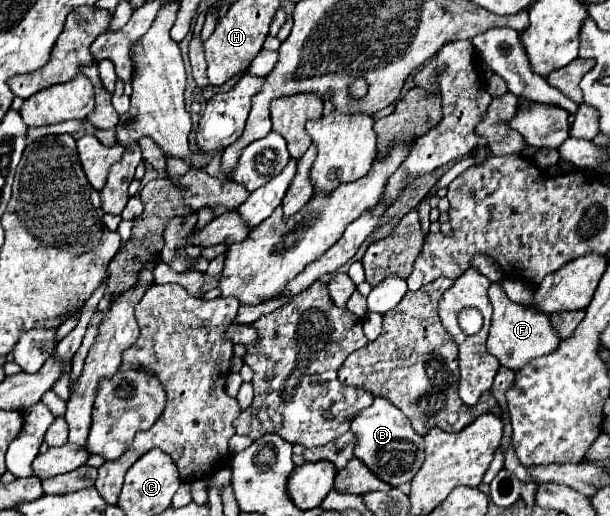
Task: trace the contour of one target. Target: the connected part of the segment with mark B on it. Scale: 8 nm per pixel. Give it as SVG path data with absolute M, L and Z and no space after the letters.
M374 397L372 405L352 419L350 431L356 433L354 457L392 487L410 481L424 461L424 439L412 429L408 417L384 397Z

